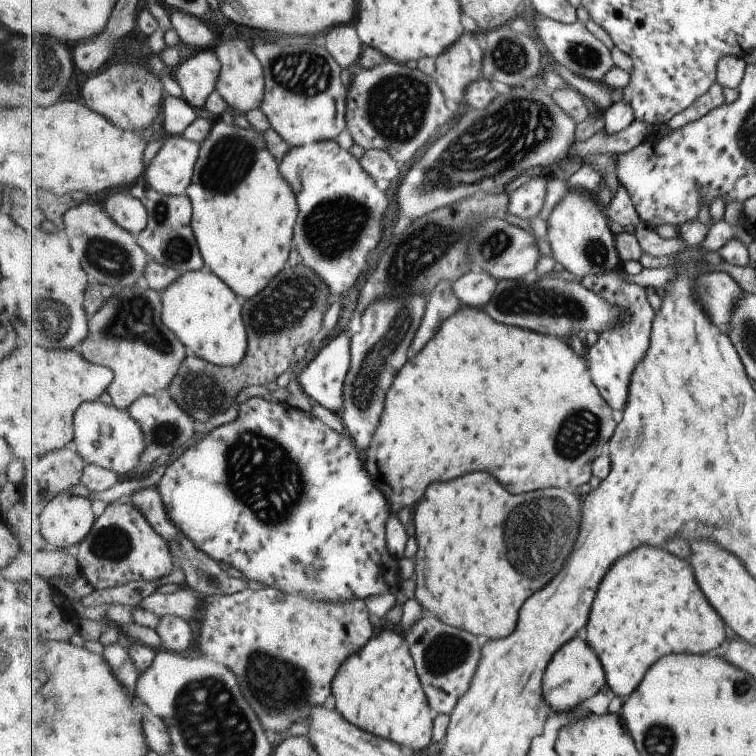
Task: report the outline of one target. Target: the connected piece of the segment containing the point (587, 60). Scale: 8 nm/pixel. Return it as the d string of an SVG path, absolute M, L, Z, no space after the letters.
M539 15L534 18L532 29L544 44L547 57L567 67L576 75L604 84L604 78L616 68L611 50L597 36L593 36L581 22L562 23Z

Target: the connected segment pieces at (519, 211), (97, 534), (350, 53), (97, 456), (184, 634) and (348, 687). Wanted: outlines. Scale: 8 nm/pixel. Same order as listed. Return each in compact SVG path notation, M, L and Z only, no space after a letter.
M542 174L540 175L541 179L530 180L509 194L508 209L510 214L515 214L526 221L541 214L543 204L545 204L545 196L547 196L547 182L549 180L542 178Z
M133 503L107 504L92 532L78 546L77 558L82 564L82 576L95 589L137 581L153 582L176 570L168 542Z
M335 26L333 36L327 40L327 50L335 56L342 68L357 64L364 44L353 26Z
M101 400L85 401L77 409L74 421L74 448L86 460L87 464L99 465L114 470L120 476L133 474L140 466L144 452L148 448L144 428L130 413L129 409L120 409L115 405L105 405Z
M179 615L161 617L157 632L163 637L163 647L167 650L183 652L193 644L193 626L189 620Z
M384 630L372 638L363 649L352 654L332 682L332 694L336 701L336 708L355 726L389 739L413 753L427 752L433 744L433 718L435 712L428 701L428 694L424 691L415 659L409 652L410 644L406 638L397 634L395 630Z

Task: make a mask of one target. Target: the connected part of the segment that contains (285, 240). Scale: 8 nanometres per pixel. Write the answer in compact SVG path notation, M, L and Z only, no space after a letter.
M217 119L201 146L192 183L187 187L186 195L192 202L193 232L204 255L206 268L213 271L239 296L245 299L256 297L271 285L273 278L288 264L299 214L296 191L281 174L279 160L269 150L264 133Z

